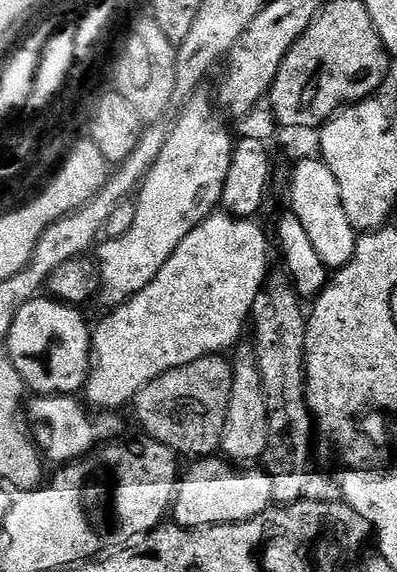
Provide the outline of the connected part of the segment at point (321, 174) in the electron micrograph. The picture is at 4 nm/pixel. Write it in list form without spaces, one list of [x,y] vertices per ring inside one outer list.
[[[323,159],[299,161],[292,172],[292,204],[291,211],[301,220],[311,245],[318,252],[318,257],[329,270],[346,266],[354,254],[354,246],[358,233],[352,227],[350,218],[346,218],[346,210],[342,206],[342,194],[338,190],[338,182],[334,174],[325,166]]]

